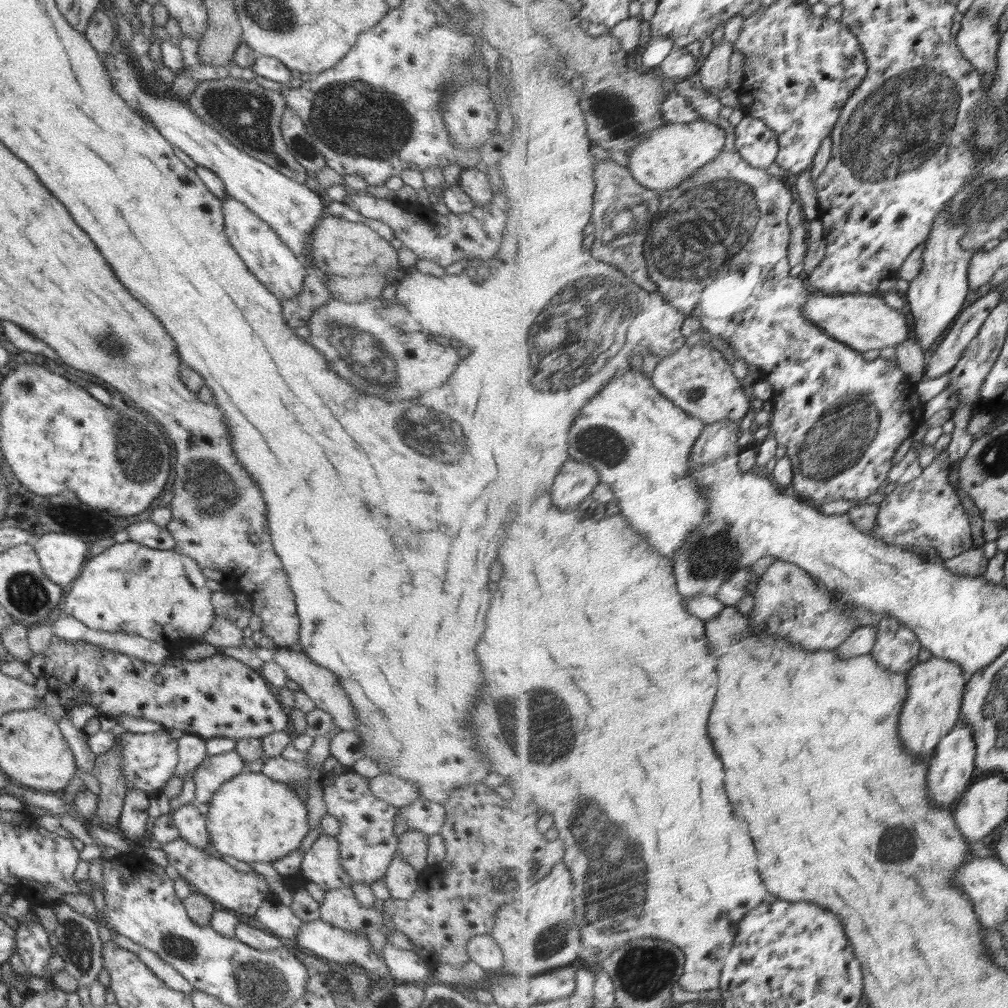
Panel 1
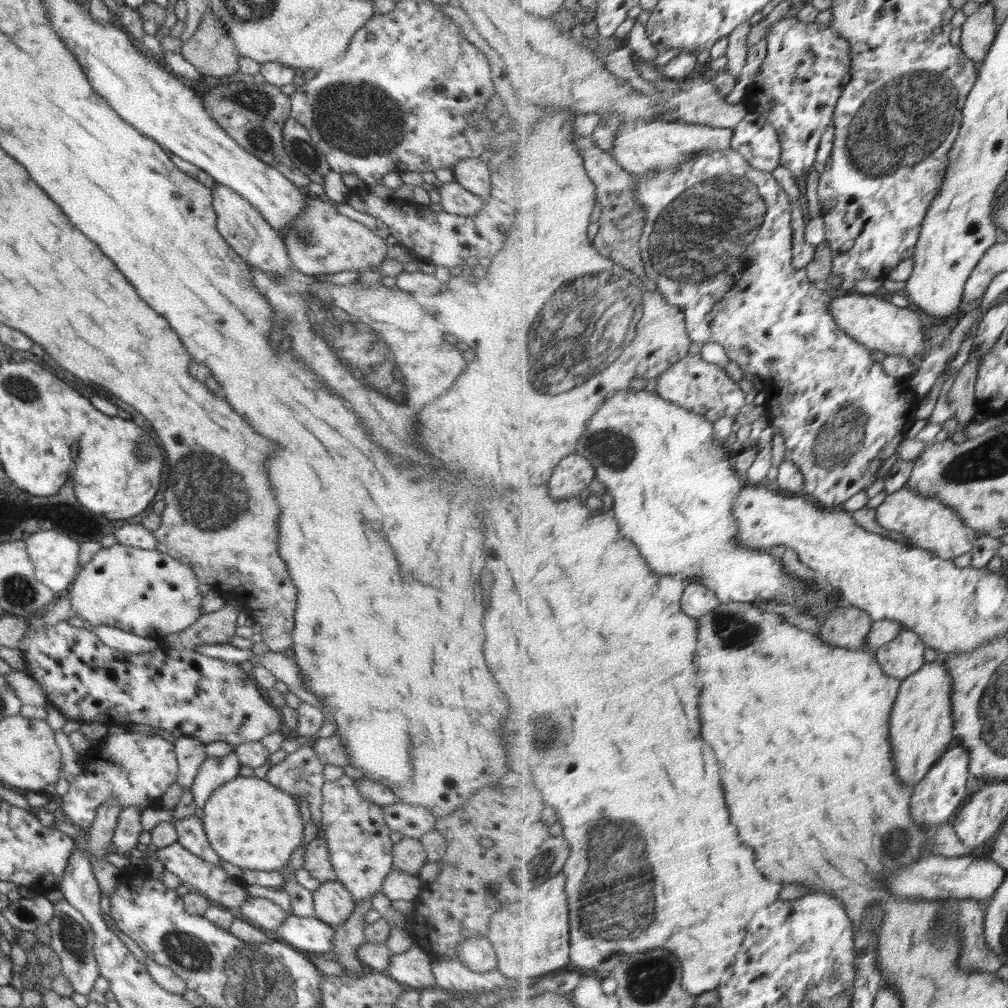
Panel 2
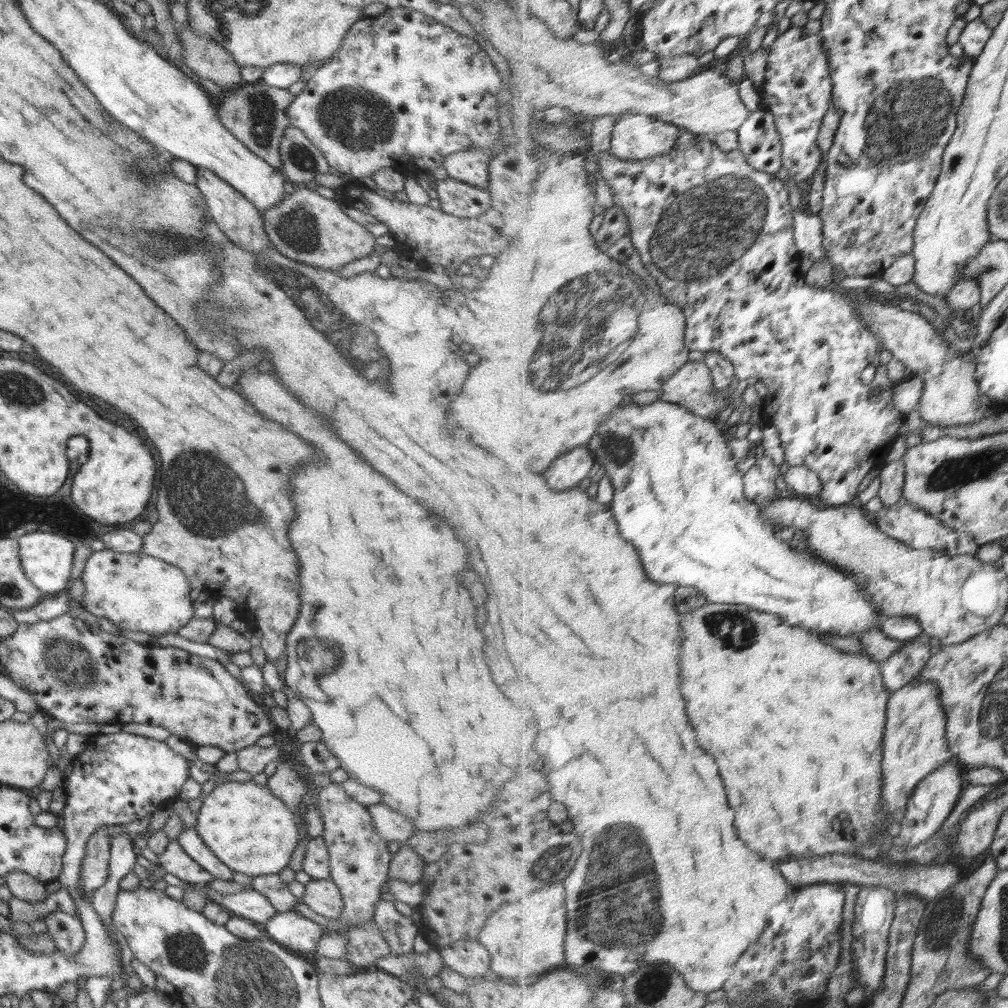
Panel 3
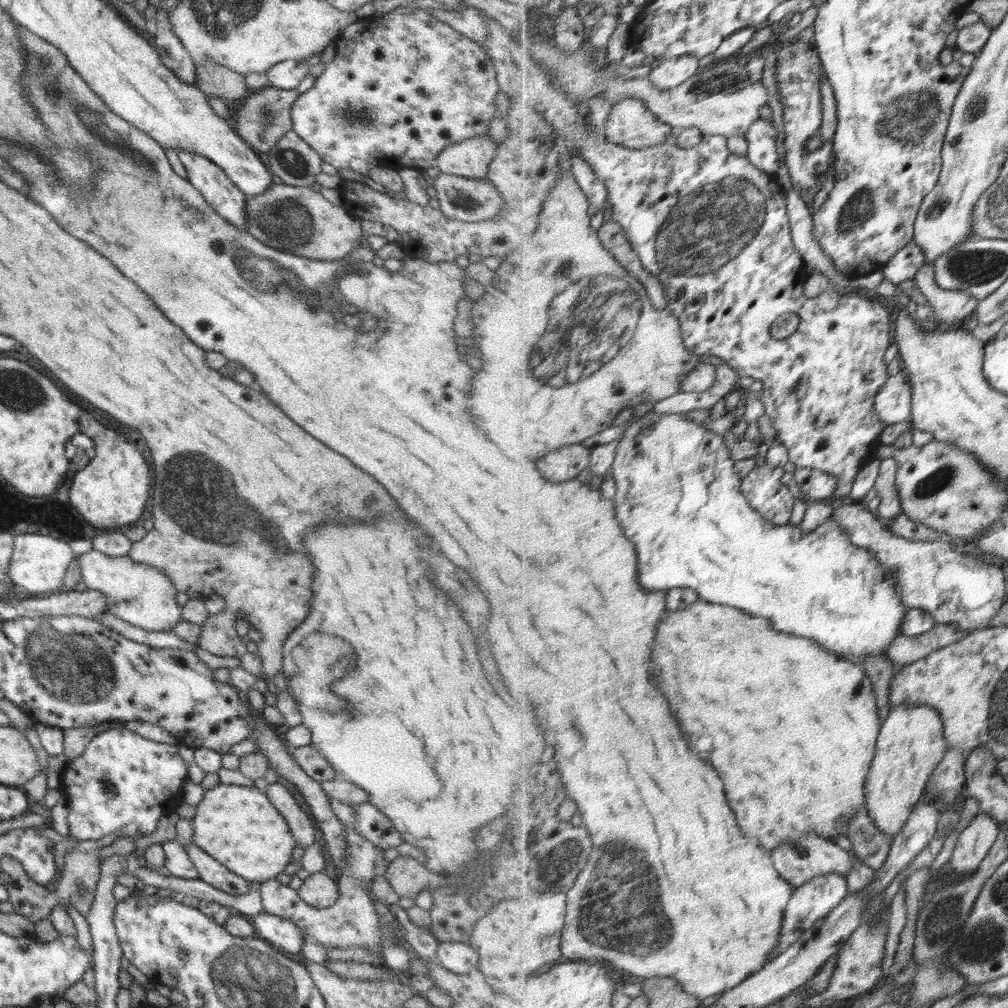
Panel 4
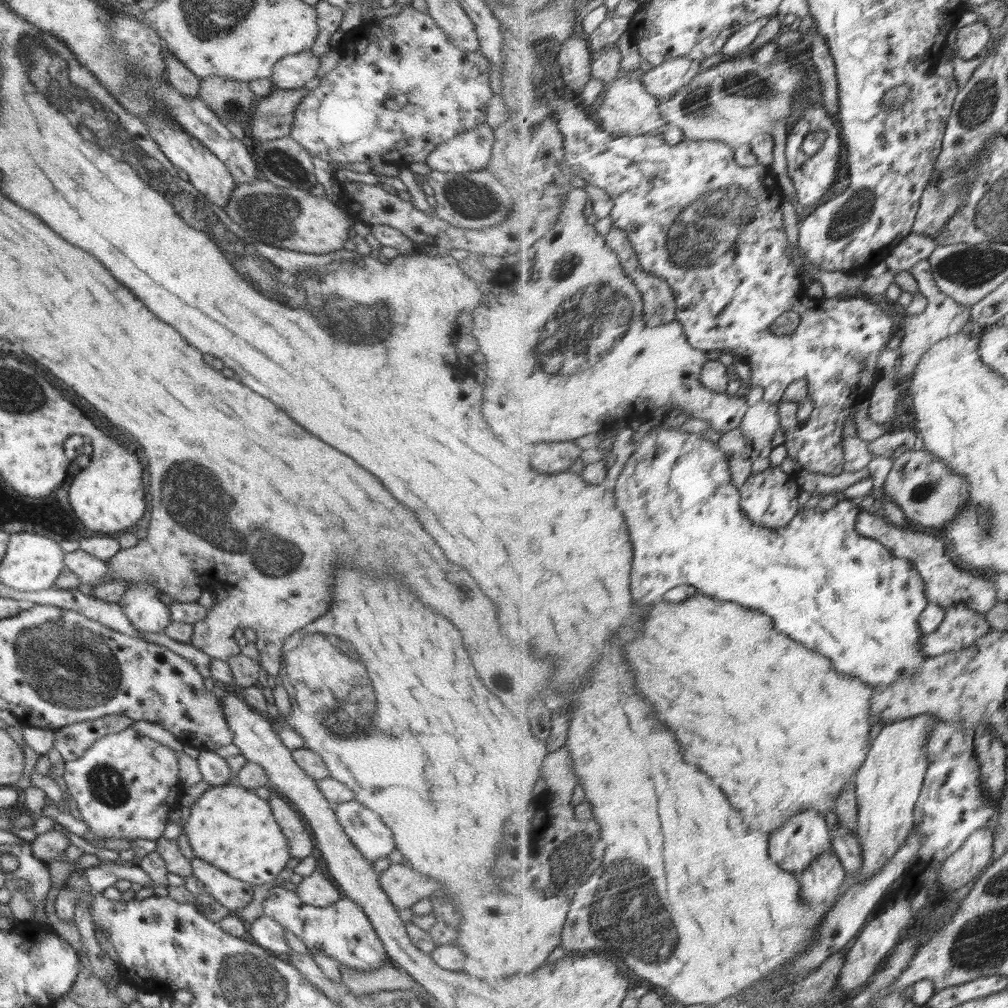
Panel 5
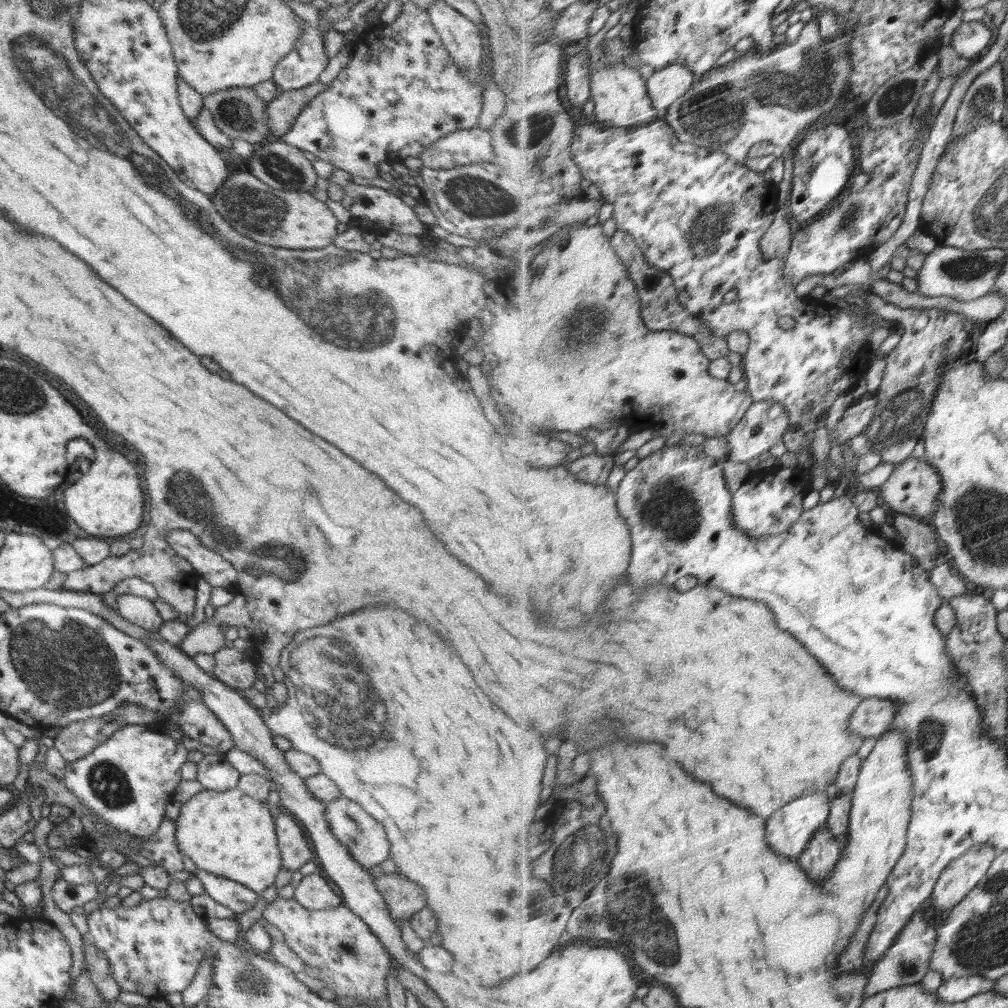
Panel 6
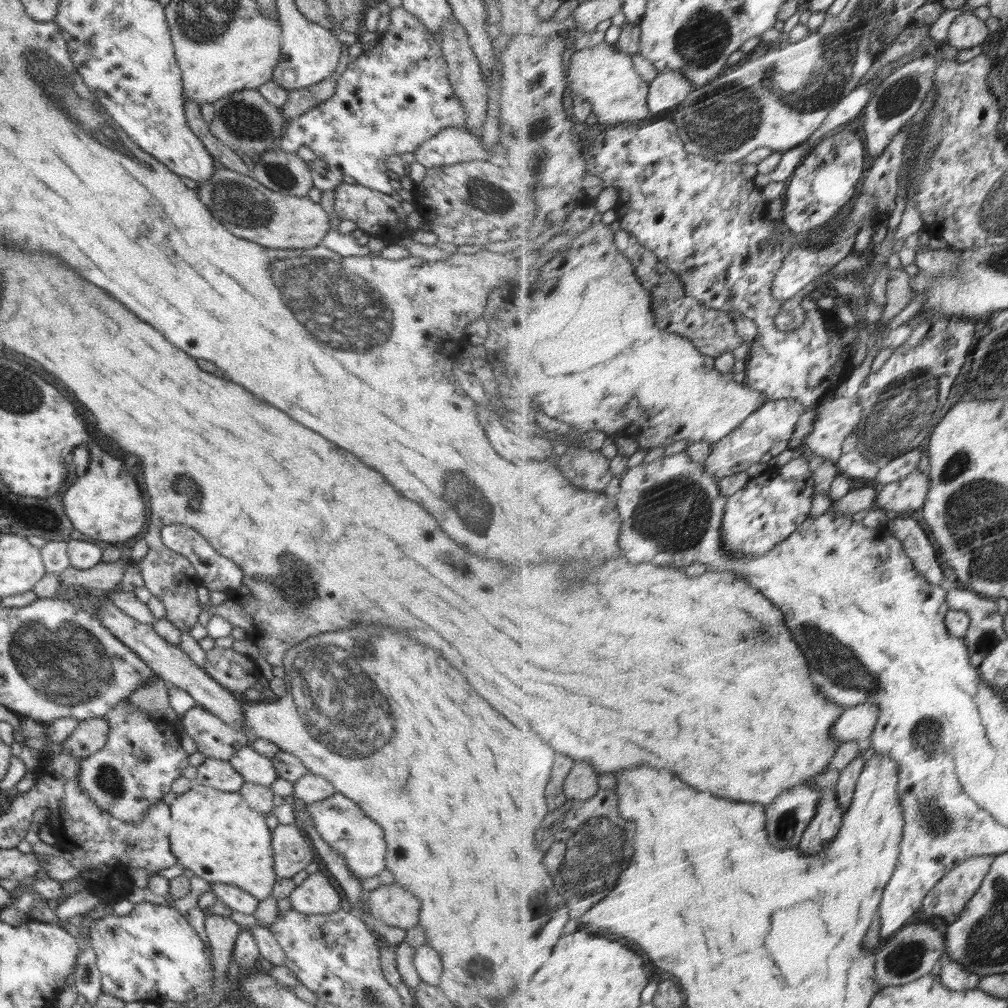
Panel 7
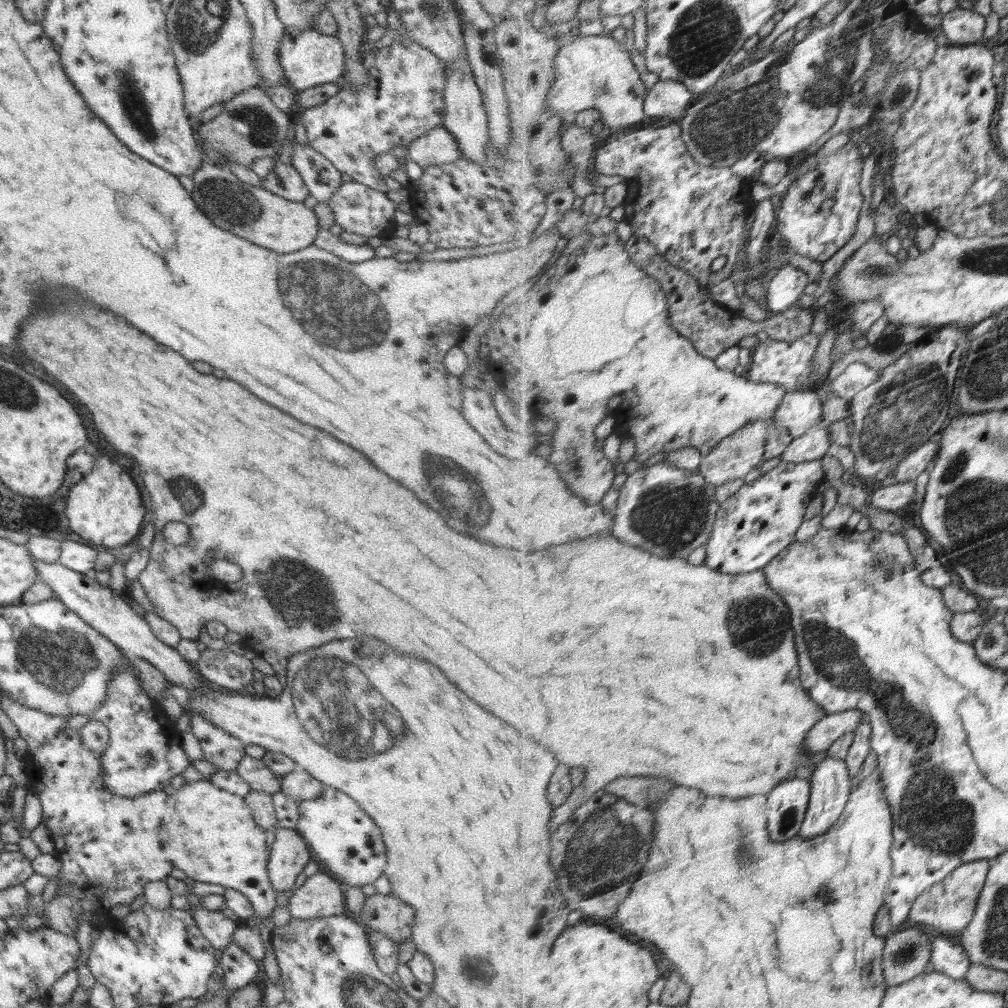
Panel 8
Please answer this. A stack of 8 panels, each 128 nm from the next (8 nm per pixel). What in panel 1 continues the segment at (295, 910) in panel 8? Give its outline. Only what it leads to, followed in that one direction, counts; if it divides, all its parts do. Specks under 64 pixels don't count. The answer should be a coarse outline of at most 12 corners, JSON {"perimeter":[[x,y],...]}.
{"perimeter":[[351,888],[325,892],[324,922],[342,930],[362,928],[381,956],[387,943],[383,913],[366,908]]}

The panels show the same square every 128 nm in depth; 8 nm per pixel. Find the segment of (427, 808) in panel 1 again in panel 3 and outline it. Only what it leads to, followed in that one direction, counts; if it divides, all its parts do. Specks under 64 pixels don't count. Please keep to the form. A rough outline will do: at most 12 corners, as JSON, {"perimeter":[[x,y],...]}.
{"perimeter":[[382,802],[367,807],[386,841],[405,844],[415,834],[412,819]]}

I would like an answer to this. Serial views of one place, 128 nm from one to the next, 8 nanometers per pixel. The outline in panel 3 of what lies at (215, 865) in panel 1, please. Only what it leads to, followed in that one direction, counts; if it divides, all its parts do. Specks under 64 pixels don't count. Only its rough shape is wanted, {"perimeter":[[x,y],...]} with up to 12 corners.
{"perimeter":[[170,840],[158,865],[186,883],[213,881],[195,860]]}

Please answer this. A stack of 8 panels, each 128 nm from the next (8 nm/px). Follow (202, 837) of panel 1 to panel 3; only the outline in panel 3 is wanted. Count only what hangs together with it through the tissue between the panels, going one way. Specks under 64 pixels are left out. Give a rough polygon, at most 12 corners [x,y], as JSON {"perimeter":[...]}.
{"perimeter":[[183,827],[176,839],[182,850],[213,880],[232,882],[234,871],[200,838]]}

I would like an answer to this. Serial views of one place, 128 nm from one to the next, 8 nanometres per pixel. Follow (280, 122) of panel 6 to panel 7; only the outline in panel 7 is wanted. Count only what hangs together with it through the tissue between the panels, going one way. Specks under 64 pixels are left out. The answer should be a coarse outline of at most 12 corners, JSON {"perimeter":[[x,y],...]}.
{"perimeter":[[342,44],[338,66],[328,78],[309,87],[288,90],[280,109],[286,123],[335,93],[350,61]]}

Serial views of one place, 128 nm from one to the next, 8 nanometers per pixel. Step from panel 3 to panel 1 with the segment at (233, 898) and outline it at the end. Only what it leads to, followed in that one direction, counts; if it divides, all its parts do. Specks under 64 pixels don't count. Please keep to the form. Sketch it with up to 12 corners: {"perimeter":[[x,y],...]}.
{"perimeter":[[277,899],[253,917],[264,929],[294,943],[303,920]]}

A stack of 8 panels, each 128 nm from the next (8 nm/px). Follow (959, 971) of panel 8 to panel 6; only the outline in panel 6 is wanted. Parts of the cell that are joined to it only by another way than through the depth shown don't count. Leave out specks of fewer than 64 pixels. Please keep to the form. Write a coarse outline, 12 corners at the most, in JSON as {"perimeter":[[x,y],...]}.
{"perimeter":[[949,978],[939,1000],[960,1002],[994,991],[997,979]]}

